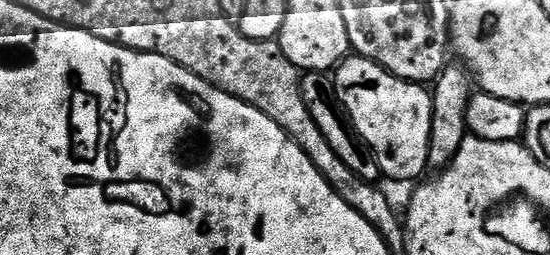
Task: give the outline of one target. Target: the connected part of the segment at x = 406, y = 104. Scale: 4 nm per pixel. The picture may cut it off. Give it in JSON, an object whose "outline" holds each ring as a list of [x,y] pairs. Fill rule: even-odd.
{"outline":[[[359,54],[343,60],[332,80],[353,130],[373,150],[382,176],[386,180],[398,179],[401,183],[420,180],[420,175],[429,167],[432,94],[422,84],[395,77],[375,61]]]}

